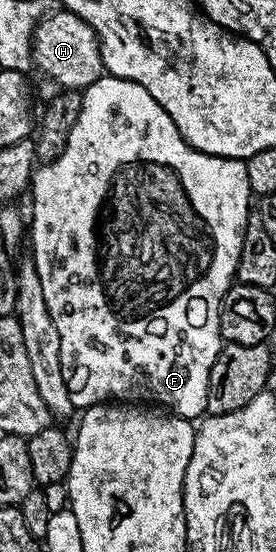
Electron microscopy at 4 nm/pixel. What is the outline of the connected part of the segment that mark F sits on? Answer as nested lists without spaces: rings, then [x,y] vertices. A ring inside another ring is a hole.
[[[106,73],[82,91],[80,117],[76,125],[72,125],[64,153],[60,153],[60,157],[51,163],[42,163],[35,170],[28,195],[34,198],[30,203],[31,223],[28,223],[28,239],[30,235],[30,247],[34,250],[34,268],[40,277],[40,286],[44,288],[48,313],[52,313],[52,325],[56,325],[56,333],[60,333],[60,365],[74,408],[85,409],[98,403],[129,401],[134,405],[157,405],[191,421],[205,416],[208,377],[212,373],[218,350],[224,345],[218,310],[222,307],[222,298],[227,289],[235,282],[242,234],[252,210],[252,192],[245,162],[216,157],[190,147],[186,138],[176,129],[172,117],[168,117],[166,110],[155,101],[152,93],[148,93],[148,89],[144,89],[144,85]]]

